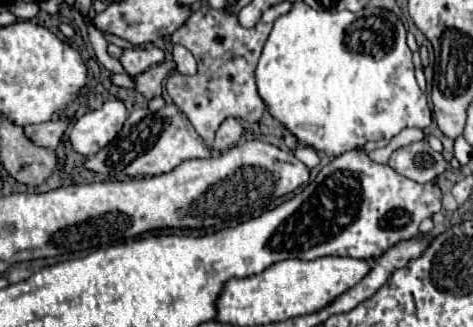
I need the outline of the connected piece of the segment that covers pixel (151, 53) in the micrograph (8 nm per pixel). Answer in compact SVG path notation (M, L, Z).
M153 47L153 49L125 49L123 57L121 57L121 65L125 69L125 73L129 75L139 75L145 69L149 69L151 65L157 65L165 59L163 51Z

